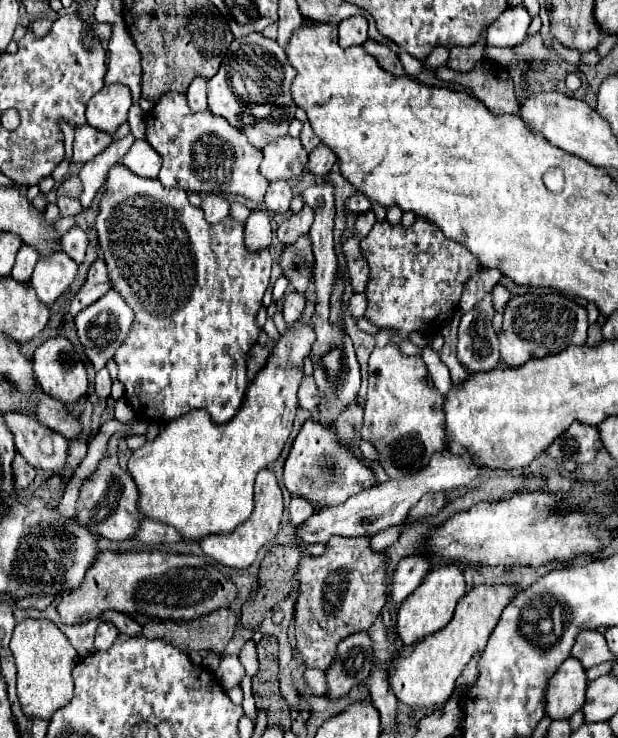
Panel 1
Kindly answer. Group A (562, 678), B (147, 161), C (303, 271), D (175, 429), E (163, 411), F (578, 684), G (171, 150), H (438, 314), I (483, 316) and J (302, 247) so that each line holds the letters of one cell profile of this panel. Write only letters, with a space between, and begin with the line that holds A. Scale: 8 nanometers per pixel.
A F
B
C J
D
E
G
H
I

